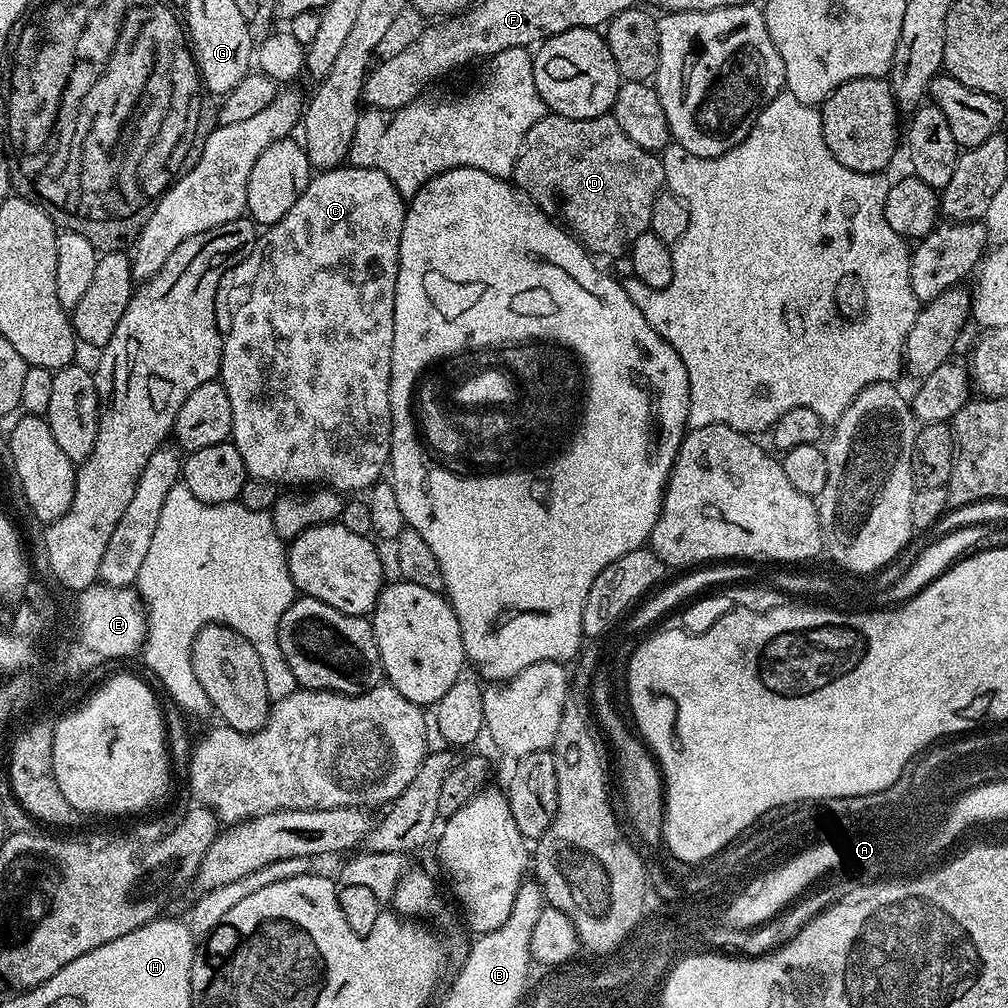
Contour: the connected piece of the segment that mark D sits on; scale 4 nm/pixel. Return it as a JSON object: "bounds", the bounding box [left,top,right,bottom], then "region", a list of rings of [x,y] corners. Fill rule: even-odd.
{"bounds":[514,114,665,258],"region":[[[546,114],[526,134],[520,157],[516,159],[514,183],[521,188],[547,216],[555,218],[571,232],[589,253],[601,252],[606,258],[623,256],[638,234],[650,229],[650,210],[654,198],[665,191],[664,161],[657,153],[642,150],[630,142],[610,114],[598,118],[566,118]]]}

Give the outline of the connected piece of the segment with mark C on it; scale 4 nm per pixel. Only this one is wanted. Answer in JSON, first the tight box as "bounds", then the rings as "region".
{"bounds":[219,166,406,494],"region":[[[341,166],[338,168],[325,168],[317,171],[312,179],[308,181],[306,190],[286,210],[286,214],[276,224],[269,224],[259,233],[256,245],[250,250],[250,254],[241,264],[236,264],[227,273],[223,281],[223,291],[228,291],[228,304],[232,307],[232,321],[223,333],[224,350],[220,354],[220,374],[219,381],[224,385],[226,398],[230,398],[230,410],[232,411],[232,434],[231,443],[235,444],[238,454],[242,454],[244,469],[251,478],[262,478],[266,482],[277,486],[292,484],[288,486],[327,486],[341,494],[360,494],[372,487],[385,475],[390,458],[390,446],[392,445],[392,415],[390,414],[390,354],[394,350],[394,290],[396,289],[396,279],[398,278],[398,262],[400,261],[400,239],[402,238],[402,222],[404,221],[404,210],[406,207],[405,197],[400,195],[400,191],[382,174],[382,170],[373,168],[353,168],[351,166]]]}

